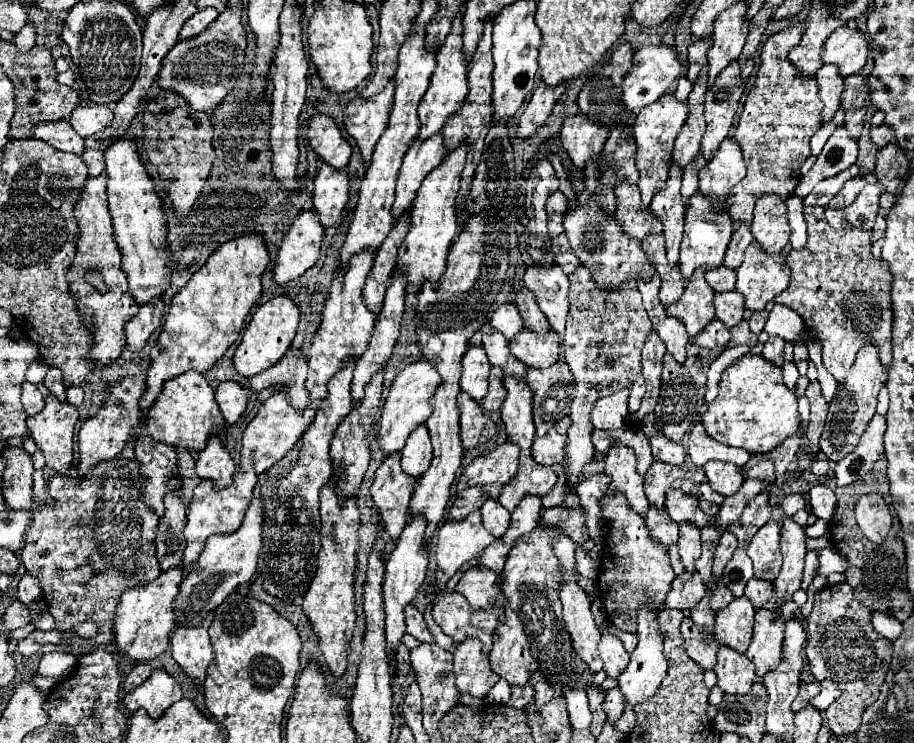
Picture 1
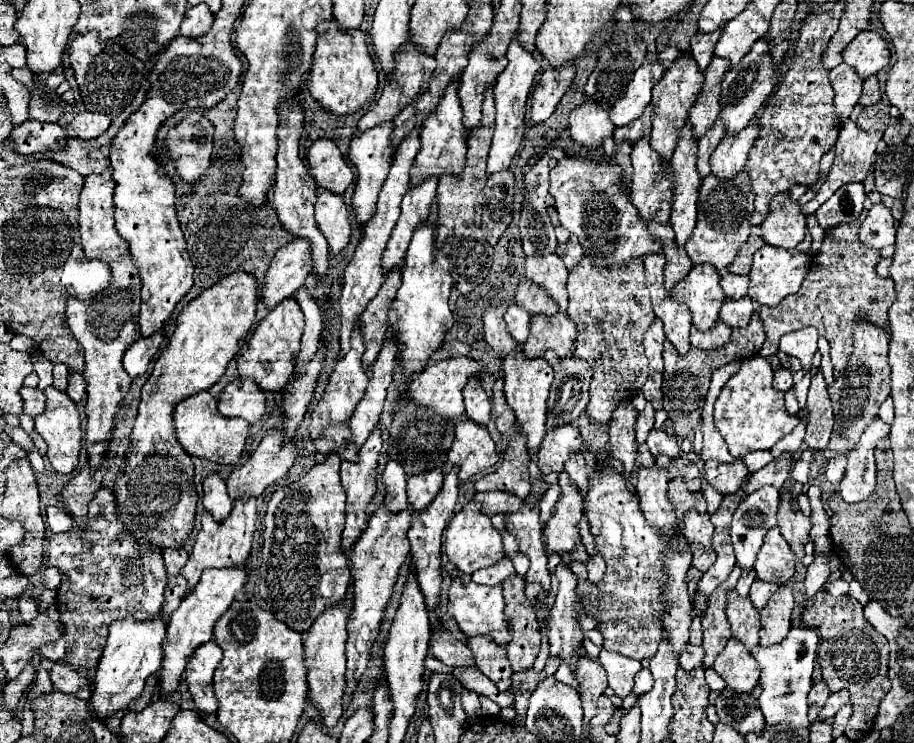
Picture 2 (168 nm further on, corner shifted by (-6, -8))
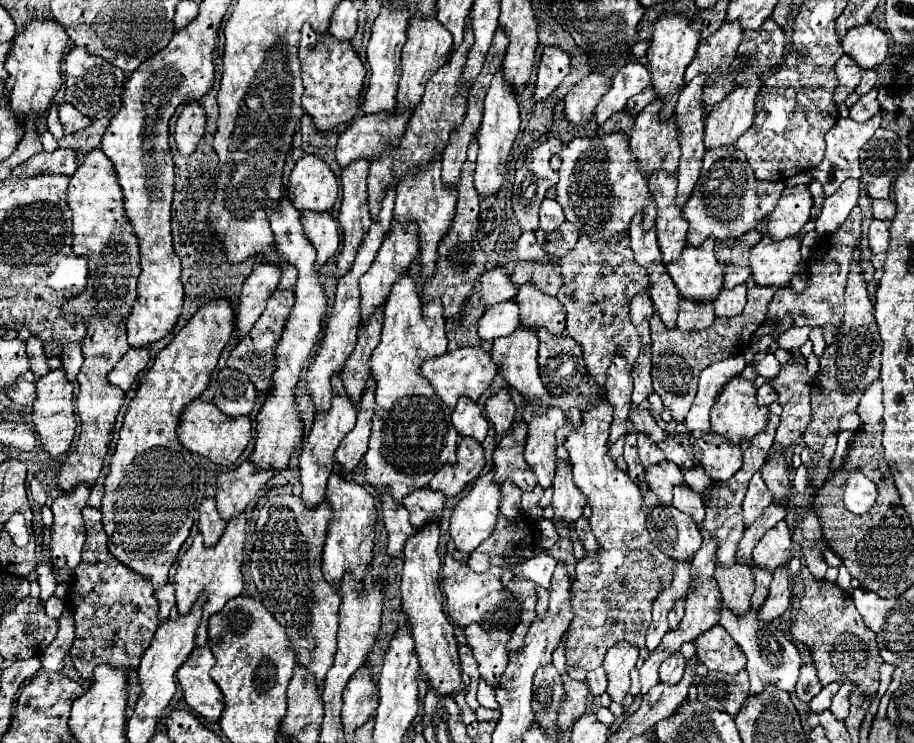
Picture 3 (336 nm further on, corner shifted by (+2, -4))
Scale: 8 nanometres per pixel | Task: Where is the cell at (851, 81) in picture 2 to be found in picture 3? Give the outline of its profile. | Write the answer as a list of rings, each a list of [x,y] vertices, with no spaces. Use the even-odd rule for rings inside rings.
[[[842,55],[840,59],[838,59],[838,63],[836,63],[836,75],[838,75],[838,79],[840,79],[840,85],[836,87],[836,91],[834,91],[834,101],[836,103],[844,103],[844,99],[850,95],[850,93],[854,93],[856,91],[856,87],[858,87],[858,83],[860,83],[860,67],[858,67],[858,63],[852,59],[852,57],[848,57],[848,55]]]

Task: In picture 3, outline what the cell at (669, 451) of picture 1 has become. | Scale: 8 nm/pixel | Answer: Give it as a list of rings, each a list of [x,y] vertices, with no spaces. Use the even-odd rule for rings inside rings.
[[[634,409],[634,411],[630,411],[630,421],[636,427],[636,431],[644,431],[654,443],[660,443],[662,439],[666,439],[666,433],[656,425],[650,411]]]

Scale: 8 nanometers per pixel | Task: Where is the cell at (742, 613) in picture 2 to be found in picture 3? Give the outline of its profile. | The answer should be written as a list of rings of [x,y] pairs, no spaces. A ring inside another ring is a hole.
[[[734,563],[732,567],[716,567],[714,577],[720,585],[722,603],[736,615],[744,615],[750,607],[750,597],[754,591],[752,563]]]

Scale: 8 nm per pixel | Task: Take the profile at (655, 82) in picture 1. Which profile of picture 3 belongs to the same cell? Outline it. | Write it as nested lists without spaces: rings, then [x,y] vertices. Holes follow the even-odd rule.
[[[632,61],[632,63],[624,65],[614,75],[610,91],[596,105],[594,117],[596,117],[598,125],[604,125],[606,119],[610,119],[614,113],[618,113],[632,95],[640,93],[648,85],[648,81],[650,81],[650,71],[642,63]]]

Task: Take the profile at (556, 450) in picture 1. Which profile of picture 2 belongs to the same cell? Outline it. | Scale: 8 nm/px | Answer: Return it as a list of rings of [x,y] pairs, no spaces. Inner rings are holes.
[[[564,425],[550,431],[538,449],[536,463],[542,475],[564,471],[564,463],[570,459],[572,453],[580,451],[580,447],[582,447],[582,437],[574,425]]]

